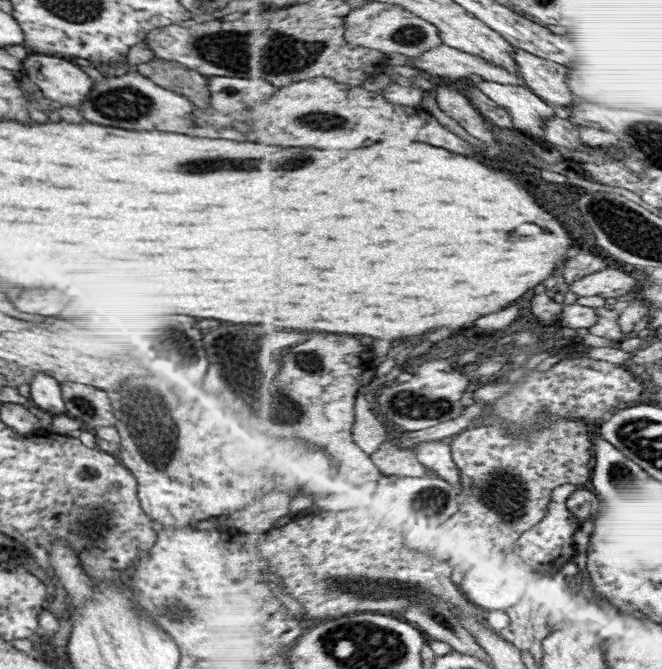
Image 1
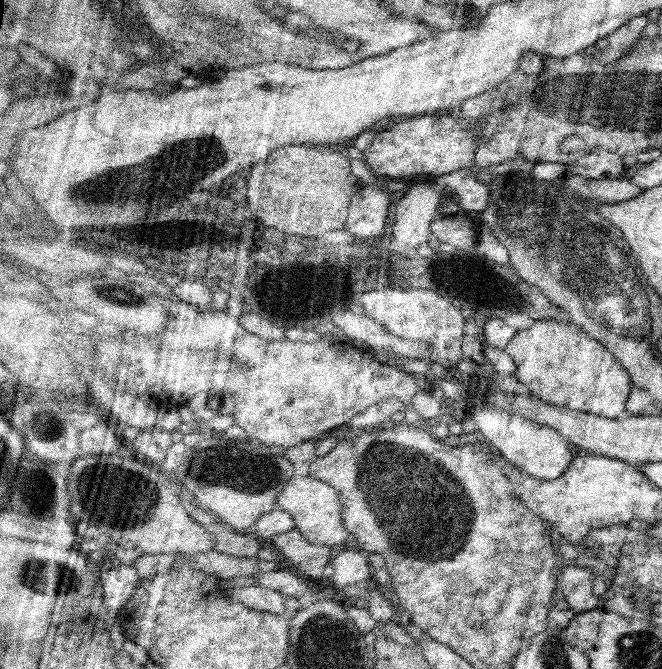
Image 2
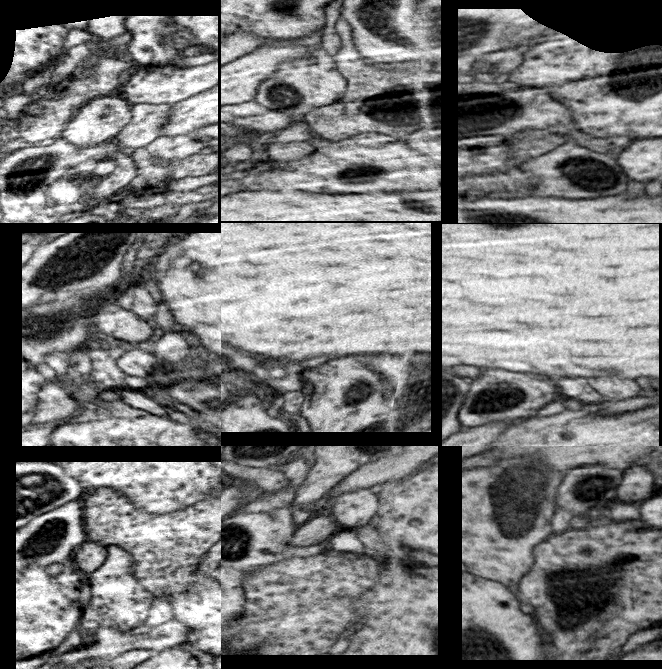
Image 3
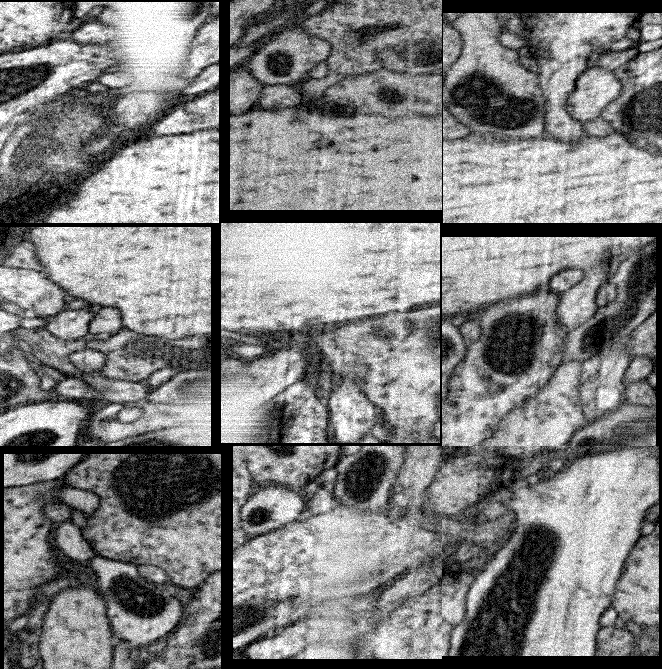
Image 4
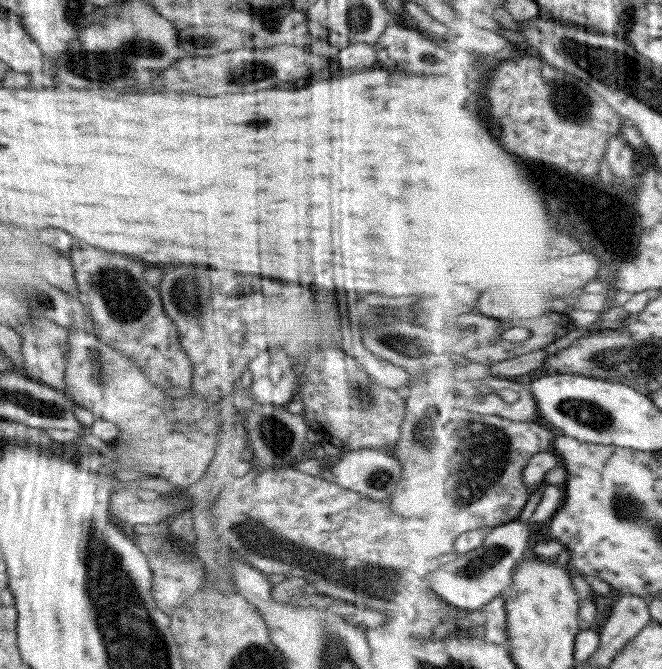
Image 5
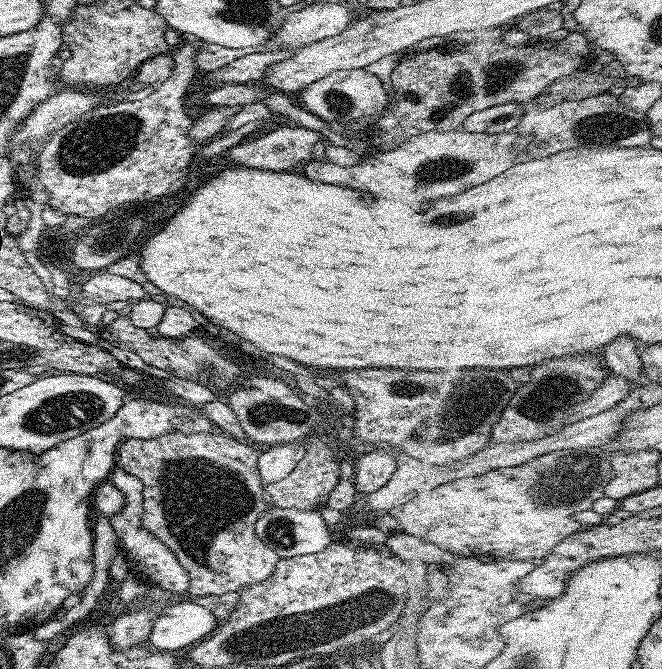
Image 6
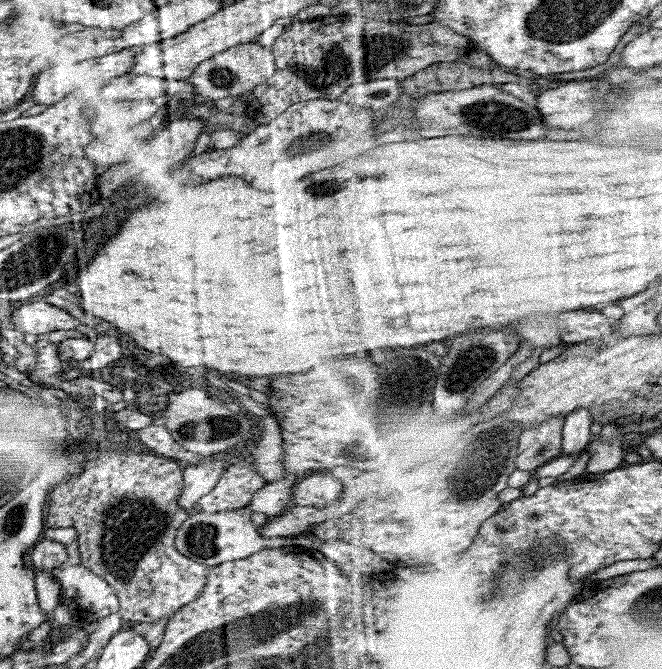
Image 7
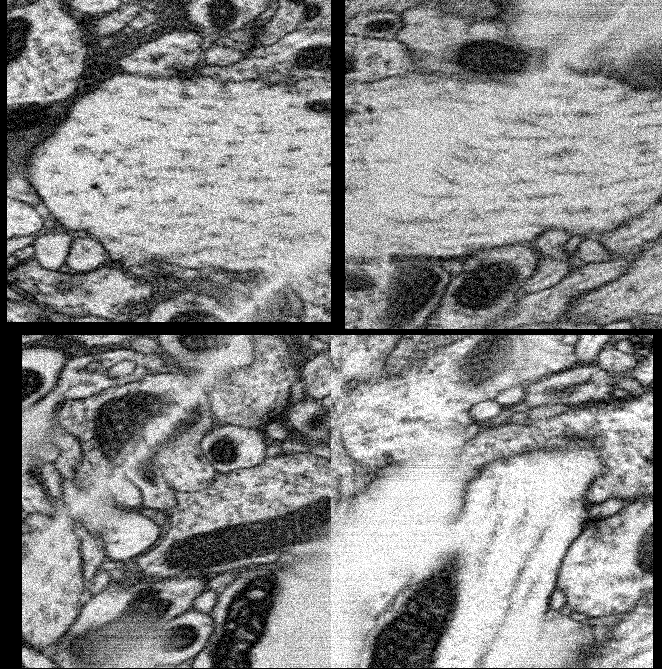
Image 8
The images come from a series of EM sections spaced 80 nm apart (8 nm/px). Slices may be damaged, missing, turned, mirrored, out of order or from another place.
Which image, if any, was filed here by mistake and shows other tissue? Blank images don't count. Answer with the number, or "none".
2

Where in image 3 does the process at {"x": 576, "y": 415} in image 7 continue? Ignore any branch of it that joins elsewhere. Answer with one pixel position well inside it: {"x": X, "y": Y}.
{"x": 640, "y": 481}

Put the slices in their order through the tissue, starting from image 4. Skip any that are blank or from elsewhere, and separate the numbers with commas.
4, 5, 8, 6, 7, 1, 3

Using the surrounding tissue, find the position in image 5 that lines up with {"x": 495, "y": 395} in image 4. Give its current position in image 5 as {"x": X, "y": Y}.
{"x": 138, "y": 345}

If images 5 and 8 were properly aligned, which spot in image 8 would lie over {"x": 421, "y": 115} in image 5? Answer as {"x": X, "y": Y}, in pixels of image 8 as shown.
{"x": 158, "y": 108}

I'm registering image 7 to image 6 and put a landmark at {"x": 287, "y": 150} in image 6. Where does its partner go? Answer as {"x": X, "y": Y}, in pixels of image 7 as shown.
{"x": 175, "y": 146}

